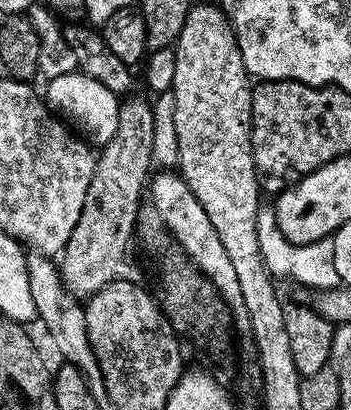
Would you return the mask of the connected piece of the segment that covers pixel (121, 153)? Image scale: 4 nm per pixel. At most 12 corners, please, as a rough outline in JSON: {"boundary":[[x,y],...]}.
{"boundary":[[121,102],[60,280],[87,301],[118,278],[154,167],[152,103]]}

